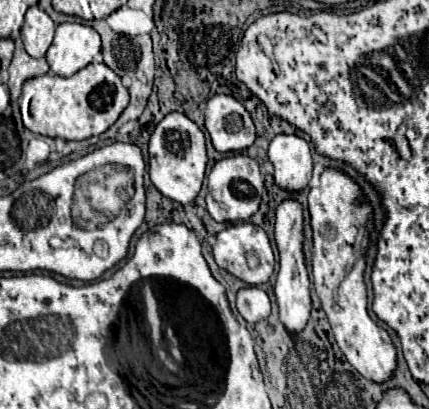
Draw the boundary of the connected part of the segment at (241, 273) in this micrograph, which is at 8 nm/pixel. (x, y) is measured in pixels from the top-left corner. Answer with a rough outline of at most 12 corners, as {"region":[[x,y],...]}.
{"region":[[251,222],[219,232],[215,262],[249,286],[273,274],[269,238]]}

